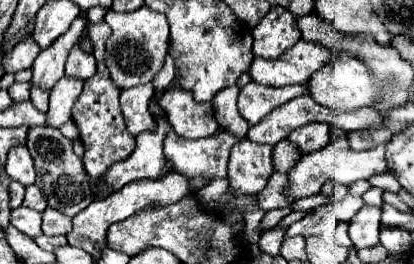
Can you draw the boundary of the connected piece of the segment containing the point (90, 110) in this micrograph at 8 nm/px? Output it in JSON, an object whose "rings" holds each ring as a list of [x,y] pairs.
{"rings":[[[99,22],[99,24],[87,24],[87,38],[93,42],[93,54],[97,60],[97,74],[93,78],[89,78],[83,86],[81,96],[77,98],[71,118],[79,128],[79,140],[85,146],[85,156],[83,156],[83,164],[85,170],[92,178],[101,178],[103,172],[115,164],[125,160],[133,148],[135,148],[135,138],[131,138],[131,134],[125,128],[125,120],[121,114],[121,106],[119,106],[119,88],[115,88],[115,84],[109,78],[107,66],[105,66],[105,40],[111,35],[111,29],[107,22]]]}

